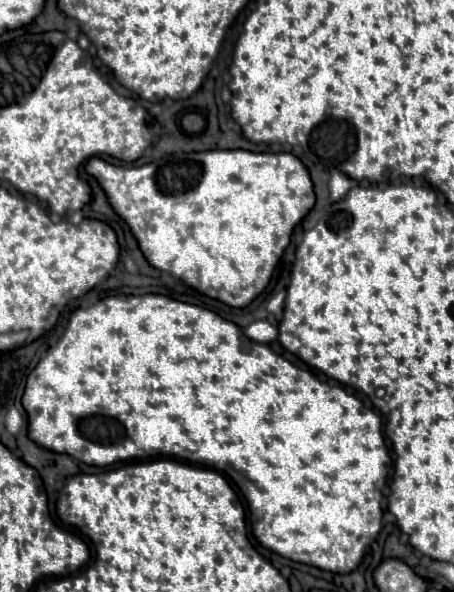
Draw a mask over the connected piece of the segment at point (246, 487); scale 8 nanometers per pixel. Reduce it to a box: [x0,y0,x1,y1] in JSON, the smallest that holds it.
[22,294,390,572]

